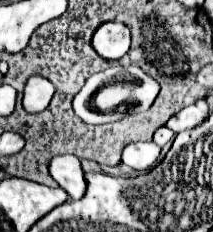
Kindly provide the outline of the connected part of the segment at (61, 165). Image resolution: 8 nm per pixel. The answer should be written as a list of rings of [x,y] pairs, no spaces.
[[[62,154],[54,156],[50,162],[50,174],[52,178],[72,196],[82,198],[86,194],[86,178],[80,160],[74,154]]]

